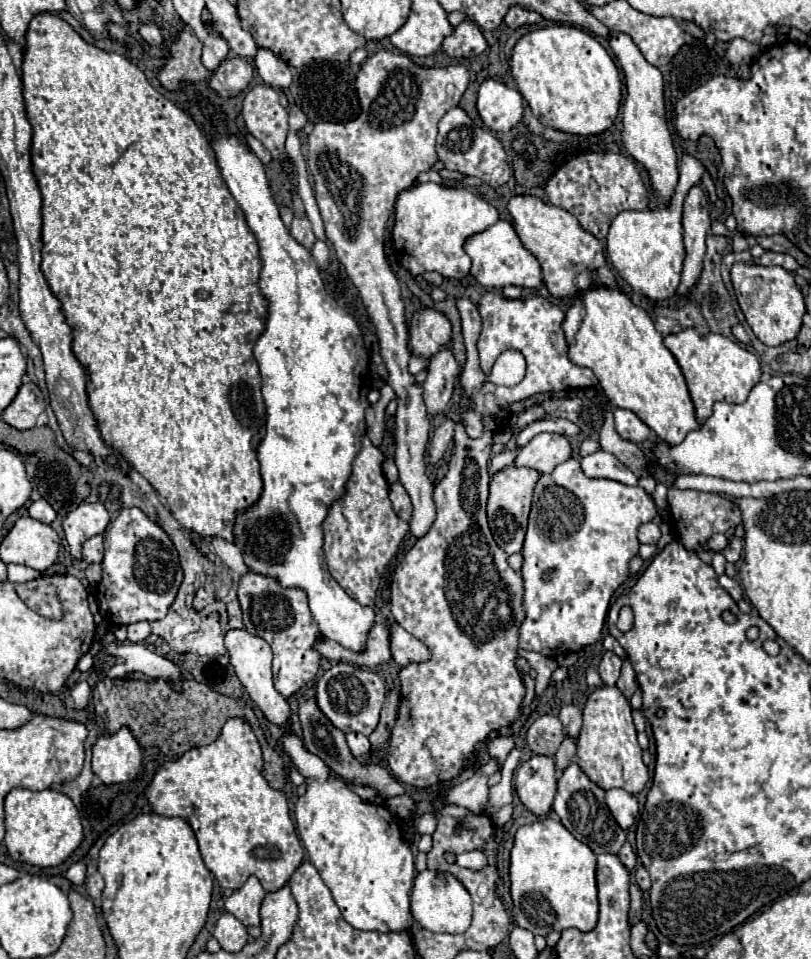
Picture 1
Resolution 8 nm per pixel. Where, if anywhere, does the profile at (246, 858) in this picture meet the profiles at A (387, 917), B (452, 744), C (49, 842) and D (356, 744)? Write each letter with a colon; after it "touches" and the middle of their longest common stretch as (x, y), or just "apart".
A: touches (296, 832)
B: apart
C: apart
D: apart

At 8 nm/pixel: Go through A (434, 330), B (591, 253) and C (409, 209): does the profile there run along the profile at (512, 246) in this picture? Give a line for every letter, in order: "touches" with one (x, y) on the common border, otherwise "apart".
A: apart
B: touches (529, 251)
C: touches (467, 239)

